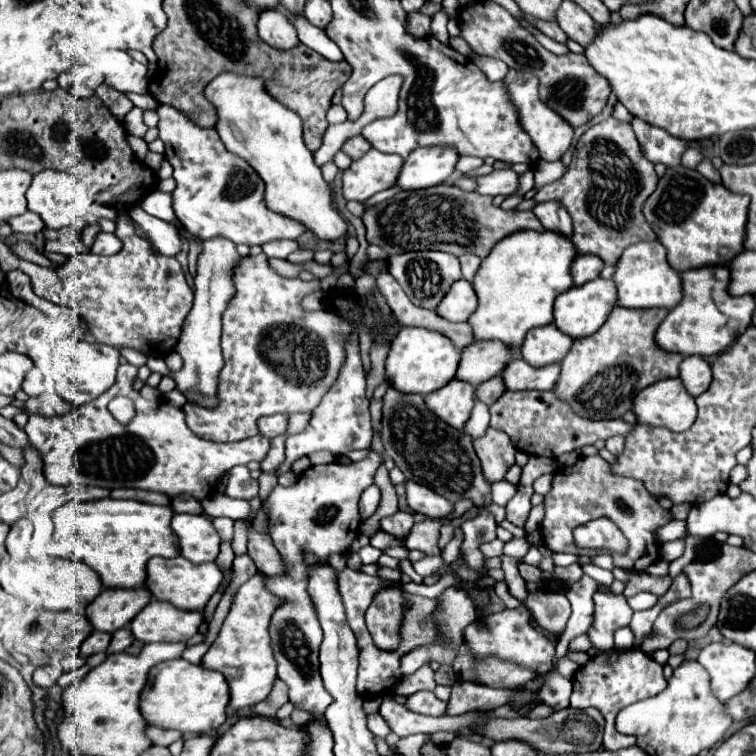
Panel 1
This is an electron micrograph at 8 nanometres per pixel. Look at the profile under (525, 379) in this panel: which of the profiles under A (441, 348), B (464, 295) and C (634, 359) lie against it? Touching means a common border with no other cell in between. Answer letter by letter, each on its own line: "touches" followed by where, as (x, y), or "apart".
A: apart
B: apart
C: touches (558, 377)

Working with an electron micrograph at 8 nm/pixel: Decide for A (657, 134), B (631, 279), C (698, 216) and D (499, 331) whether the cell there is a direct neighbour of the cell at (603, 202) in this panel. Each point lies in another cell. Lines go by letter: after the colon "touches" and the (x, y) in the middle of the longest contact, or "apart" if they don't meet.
A: touches (638, 144)
B: touches (631, 244)
C: touches (643, 208)
D: touches (574, 245)

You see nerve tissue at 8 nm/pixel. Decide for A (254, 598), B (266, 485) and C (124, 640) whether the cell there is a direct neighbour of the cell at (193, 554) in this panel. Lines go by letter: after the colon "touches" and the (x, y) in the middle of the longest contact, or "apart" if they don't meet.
A: apart
B: apart
C: apart

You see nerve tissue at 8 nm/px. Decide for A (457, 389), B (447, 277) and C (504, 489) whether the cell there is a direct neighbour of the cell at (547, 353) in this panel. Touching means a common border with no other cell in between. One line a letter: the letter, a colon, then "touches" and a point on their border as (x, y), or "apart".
A: apart
B: apart
C: apart

